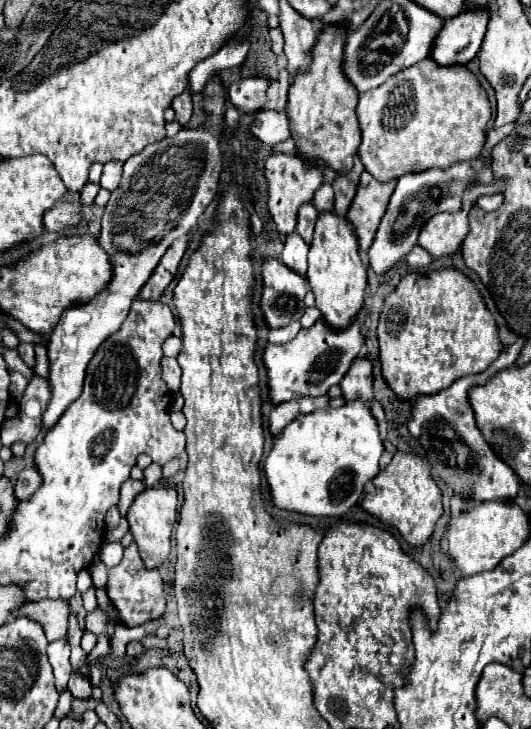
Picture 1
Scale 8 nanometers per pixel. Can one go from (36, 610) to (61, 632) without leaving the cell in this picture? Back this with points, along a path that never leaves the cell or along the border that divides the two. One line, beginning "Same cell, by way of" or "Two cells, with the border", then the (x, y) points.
Same cell, by way of (49, 619)

